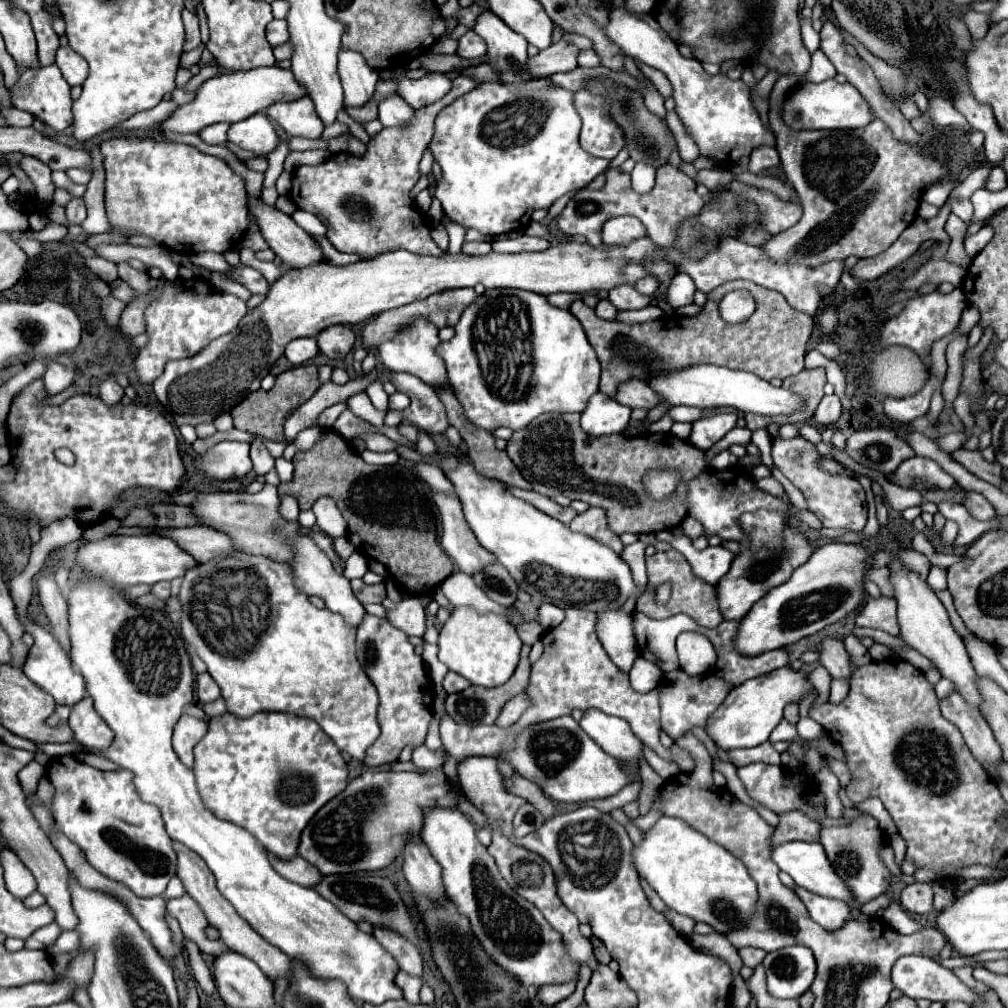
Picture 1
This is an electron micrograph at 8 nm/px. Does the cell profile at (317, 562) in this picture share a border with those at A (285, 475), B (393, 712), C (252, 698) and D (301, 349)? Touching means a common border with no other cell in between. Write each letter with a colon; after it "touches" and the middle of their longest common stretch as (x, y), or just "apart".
A: apart
B: touches (361, 620)
C: touches (295, 583)
D: apart

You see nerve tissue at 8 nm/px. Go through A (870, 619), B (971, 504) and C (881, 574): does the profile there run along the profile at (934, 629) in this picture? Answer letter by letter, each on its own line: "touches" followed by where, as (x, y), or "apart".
A: touches (897, 616)
B: apart
C: touches (890, 581)

